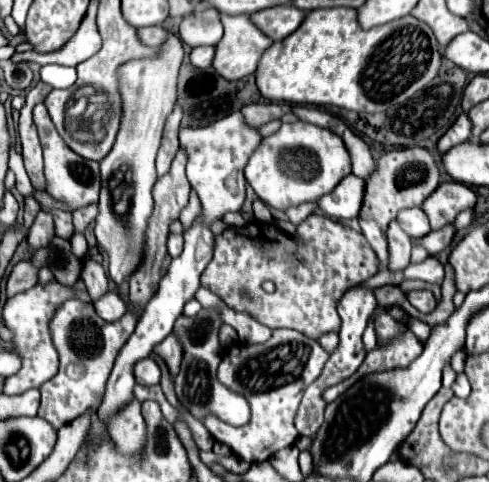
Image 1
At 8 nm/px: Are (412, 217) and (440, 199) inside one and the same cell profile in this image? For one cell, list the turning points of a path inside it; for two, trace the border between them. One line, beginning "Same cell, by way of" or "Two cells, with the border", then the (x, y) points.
Two cells, with the border (421, 207), (421, 210), (425, 212), (427, 218), (429, 219), (431, 231)

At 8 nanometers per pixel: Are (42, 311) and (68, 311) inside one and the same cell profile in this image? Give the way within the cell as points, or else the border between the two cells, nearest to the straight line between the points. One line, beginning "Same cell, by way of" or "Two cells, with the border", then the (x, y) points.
Two cells, with the border (59, 366), (58, 352), (53, 344), (49, 330), (49, 322), (53, 317), (54, 311), (66, 299), (76, 298), (85, 302), (90, 301)

